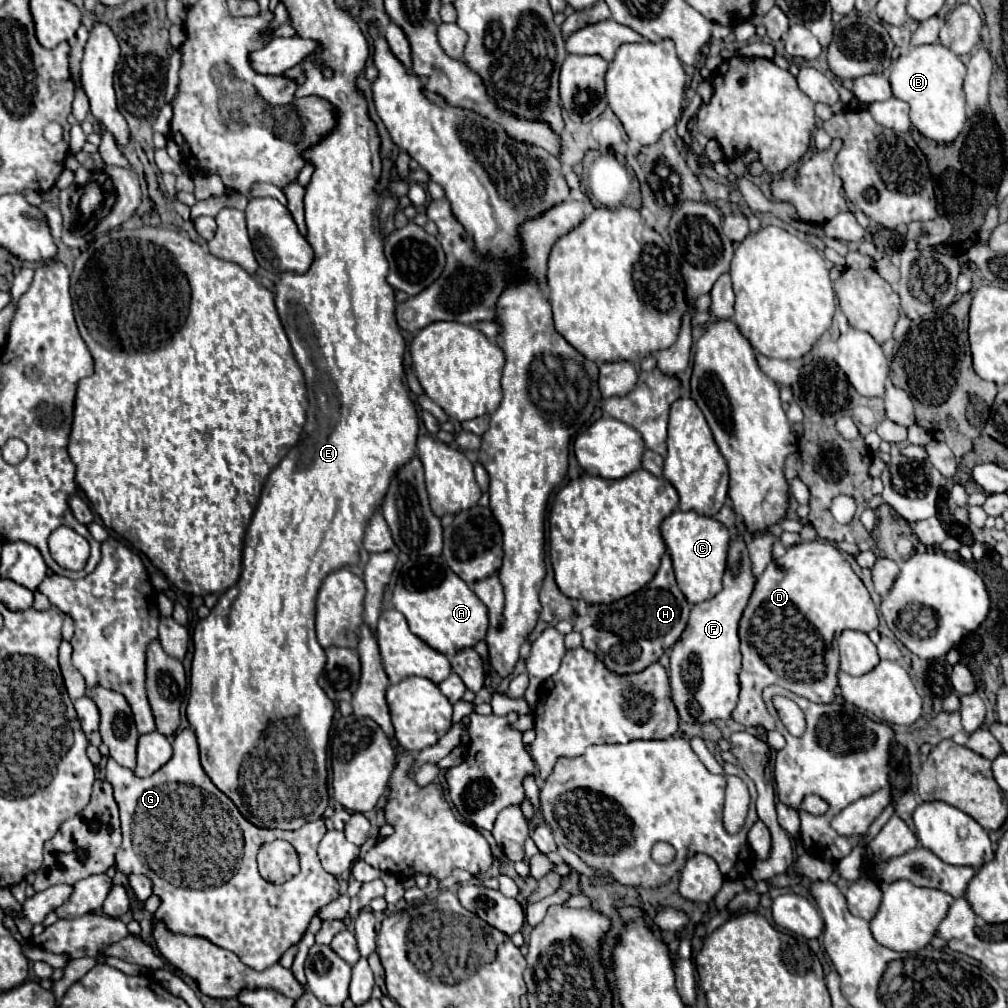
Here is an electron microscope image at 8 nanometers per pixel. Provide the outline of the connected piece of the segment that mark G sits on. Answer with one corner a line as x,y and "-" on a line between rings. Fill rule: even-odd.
191,727
175,735
173,757
151,777
139,779
131,769
121,767
113,759
109,759
107,781
113,785
123,829
123,843
115,855
115,865
125,875
143,873
151,877
153,893
161,897
161,907
155,911
155,917
163,919
173,933
205,937
211,943
233,951
251,969
263,971
277,963
291,945
297,945
307,931
311,917
339,895
337,879
321,867
321,861
317,857
319,839
327,831
323,819
305,823
297,831
261,829
249,823
233,805
233,801
225,793
221,793
205,775
199,763
197,739
-
275,839
289,841
297,849
301,859
301,871
287,885
267,883
257,871
257,851
263,843

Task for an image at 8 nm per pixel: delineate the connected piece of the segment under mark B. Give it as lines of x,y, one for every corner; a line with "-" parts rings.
941,43
911,47
893,63
889,75
893,95
909,103
911,123
921,135
937,143
951,143
961,133
967,121
963,95
965,71
963,61

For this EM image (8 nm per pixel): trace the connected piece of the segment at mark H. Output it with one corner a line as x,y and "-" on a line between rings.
665,553
655,577
637,593
631,593
609,605
589,605
585,615
577,615
573,629
583,635
583,647
595,653
611,673
631,675
641,673
651,663
659,661
667,647
671,647
683,633
689,617
689,603
677,587
671,559

